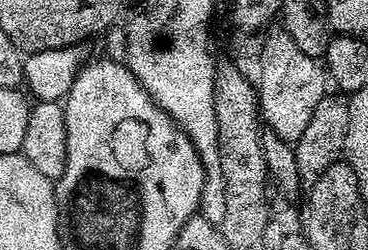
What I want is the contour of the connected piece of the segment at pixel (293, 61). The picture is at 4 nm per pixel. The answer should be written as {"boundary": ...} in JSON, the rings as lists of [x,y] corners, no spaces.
{"boundary":[[[284,29],[270,30],[265,44],[259,50],[259,106],[261,118],[268,130],[274,131],[283,141],[296,144],[315,113],[315,105],[327,93],[327,72],[316,58],[307,56]]]}

